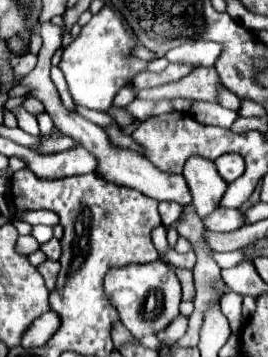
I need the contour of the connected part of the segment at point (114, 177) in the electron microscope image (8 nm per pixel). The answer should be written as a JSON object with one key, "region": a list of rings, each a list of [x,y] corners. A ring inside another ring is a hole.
{"region":[[[44,22],[44,24],[42,24],[42,30],[40,30],[40,36],[42,36],[42,40],[44,40],[44,46],[42,46],[42,50],[40,50],[40,54],[38,54],[38,64],[36,64],[36,68],[22,80],[22,84],[30,86],[30,88],[32,88],[32,96],[36,96],[38,100],[44,102],[46,112],[52,116],[54,124],[56,124],[64,134],[72,136],[72,138],[78,142],[78,146],[88,148],[88,150],[98,158],[98,168],[96,168],[96,172],[102,174],[102,178],[106,178],[108,182],[134,188],[134,190],[150,196],[150,198],[156,198],[158,202],[162,202],[162,200],[174,200],[174,202],[178,202],[180,206],[188,206],[188,204],[192,202],[192,196],[190,196],[190,190],[188,190],[186,180],[182,178],[182,174],[162,174],[148,158],[140,156],[138,152],[132,152],[132,150],[124,150],[124,148],[114,146],[114,144],[108,140],[106,132],[104,132],[100,126],[96,126],[94,122],[82,118],[82,116],[76,114],[76,112],[68,112],[68,110],[62,106],[60,96],[58,96],[58,92],[56,92],[56,86],[54,86],[52,80],[50,80],[50,60],[52,60],[54,52],[60,48],[62,28],[60,28],[60,26],[54,26],[52,22]]]}

